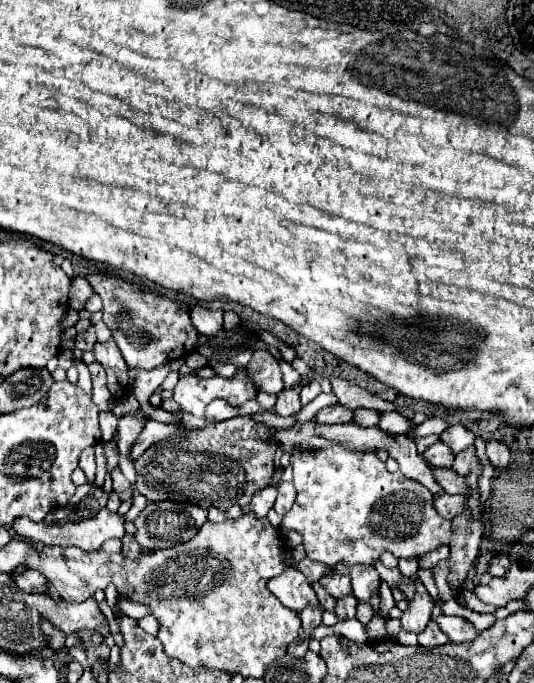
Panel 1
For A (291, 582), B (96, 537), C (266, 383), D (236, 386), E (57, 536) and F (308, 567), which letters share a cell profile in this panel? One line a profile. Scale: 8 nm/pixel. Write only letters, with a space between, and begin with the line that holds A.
A
B E
C
D
F

